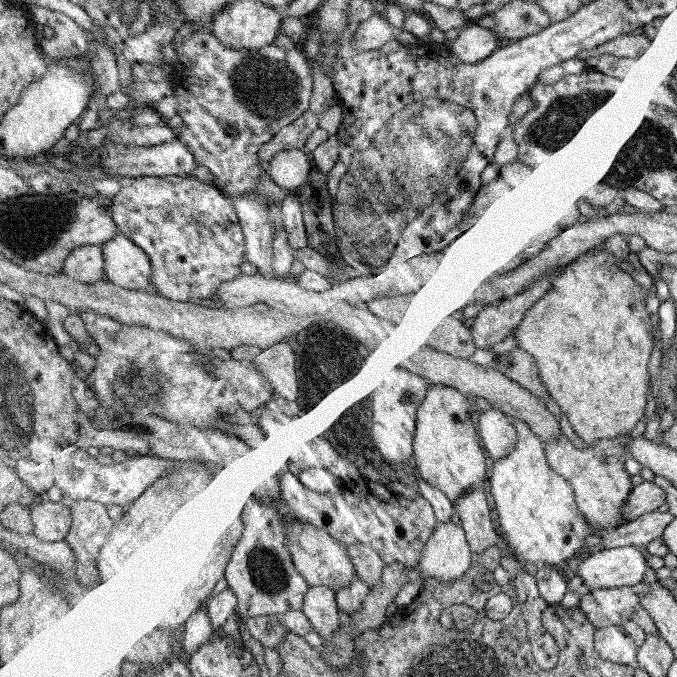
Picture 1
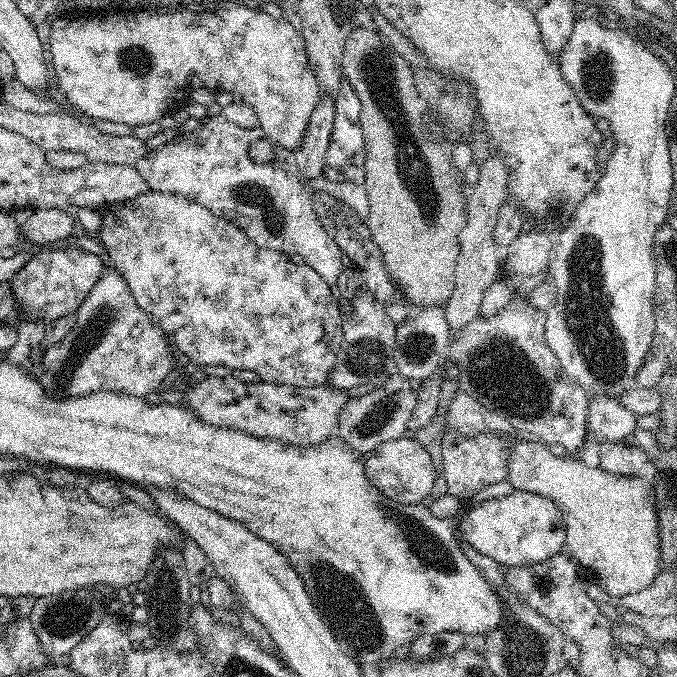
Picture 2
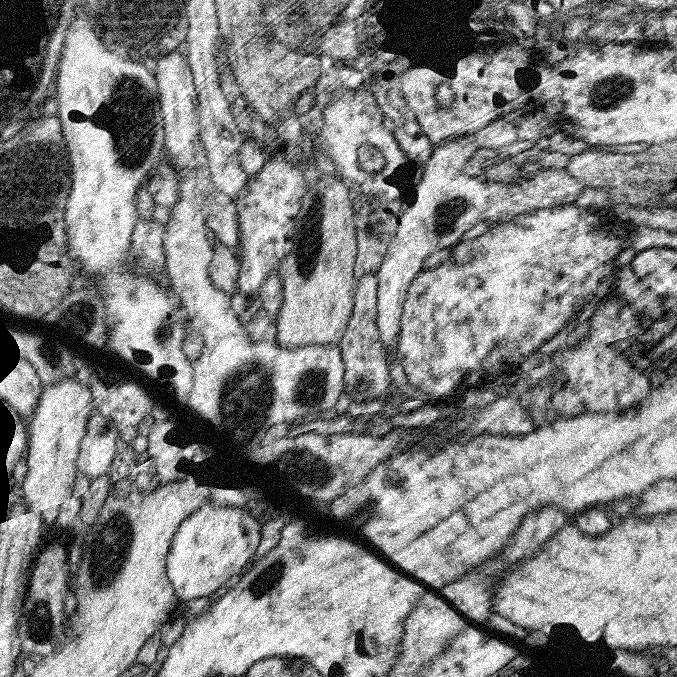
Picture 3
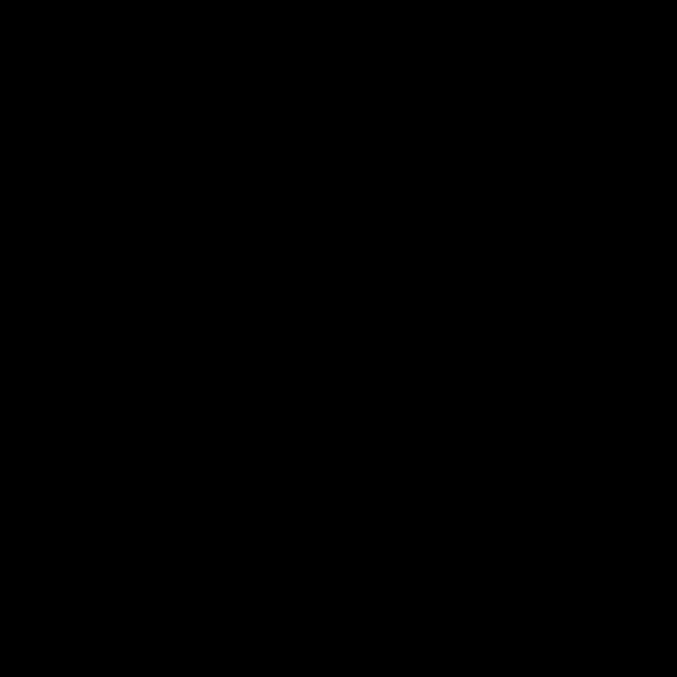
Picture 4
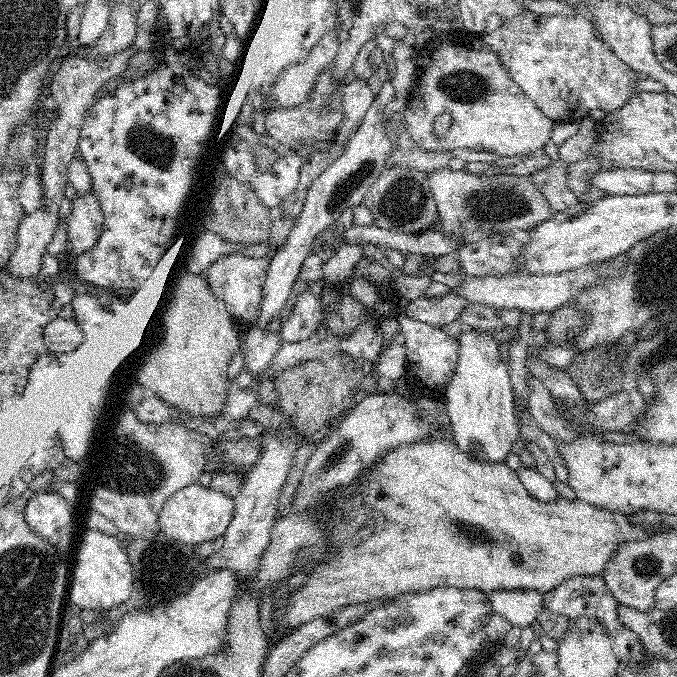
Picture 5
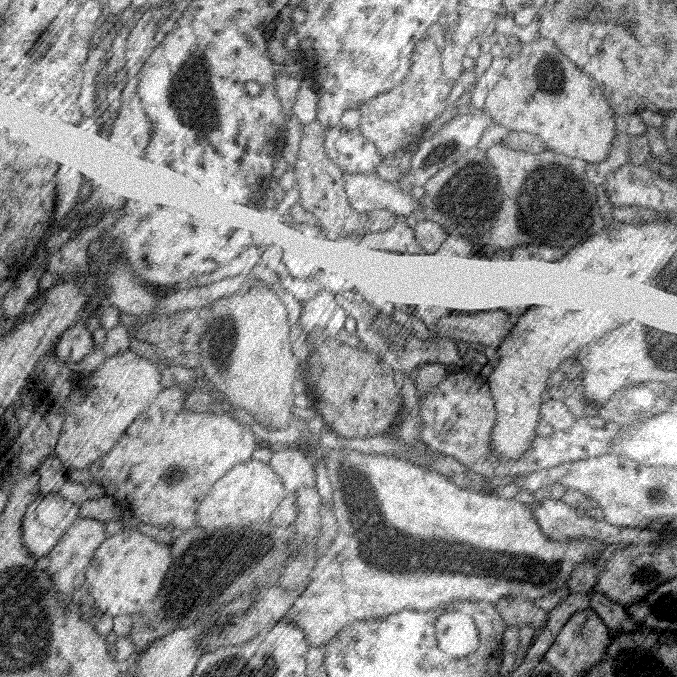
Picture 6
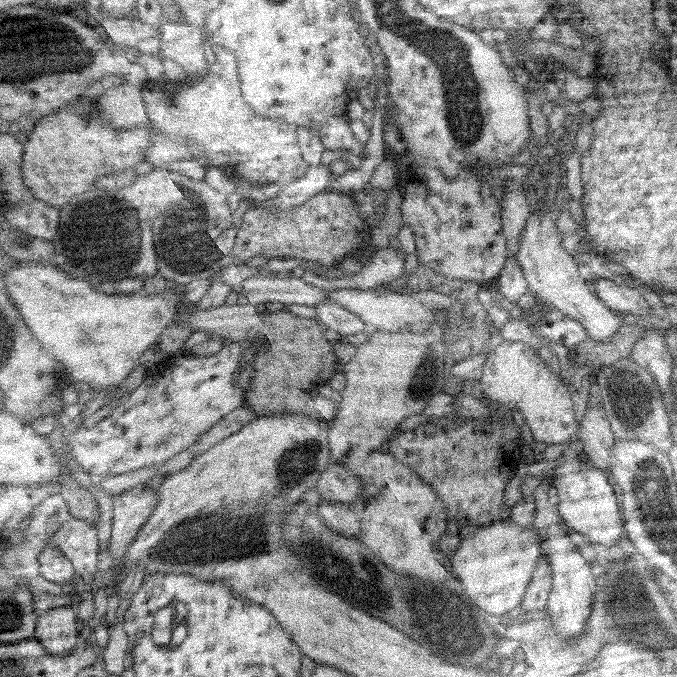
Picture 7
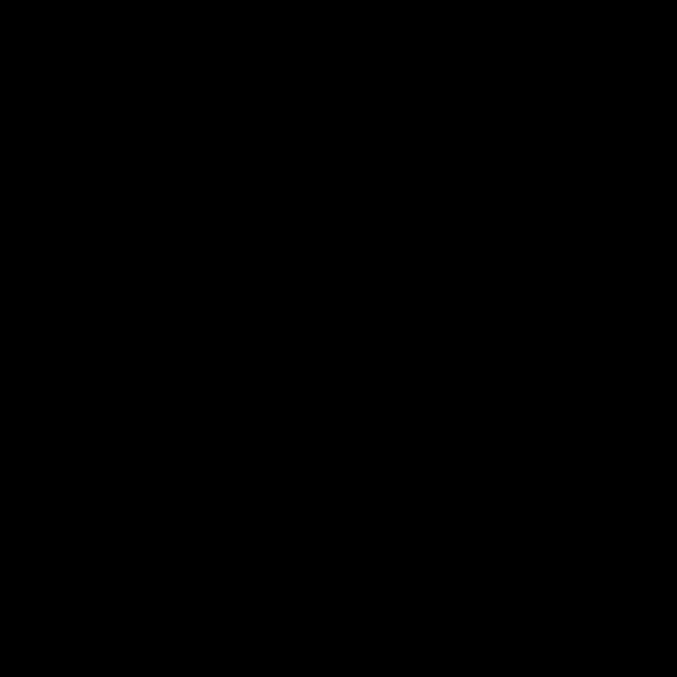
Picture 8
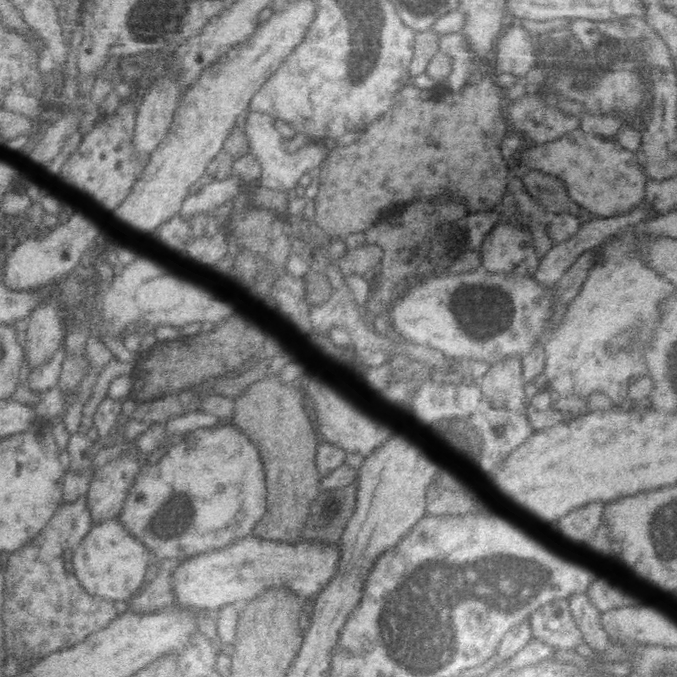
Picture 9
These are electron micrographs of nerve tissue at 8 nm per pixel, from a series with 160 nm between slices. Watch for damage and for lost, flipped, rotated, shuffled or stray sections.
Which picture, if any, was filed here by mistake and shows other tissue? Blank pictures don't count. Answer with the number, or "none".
1

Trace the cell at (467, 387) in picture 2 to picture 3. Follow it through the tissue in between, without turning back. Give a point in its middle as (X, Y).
(234, 399)

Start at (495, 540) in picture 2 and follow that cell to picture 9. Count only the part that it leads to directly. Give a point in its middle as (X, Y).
(109, 565)

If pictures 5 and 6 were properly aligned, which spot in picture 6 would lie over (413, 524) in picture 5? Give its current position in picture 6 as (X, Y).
(424, 557)

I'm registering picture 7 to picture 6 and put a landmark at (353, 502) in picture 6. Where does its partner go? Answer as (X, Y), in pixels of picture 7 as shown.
(283, 490)

